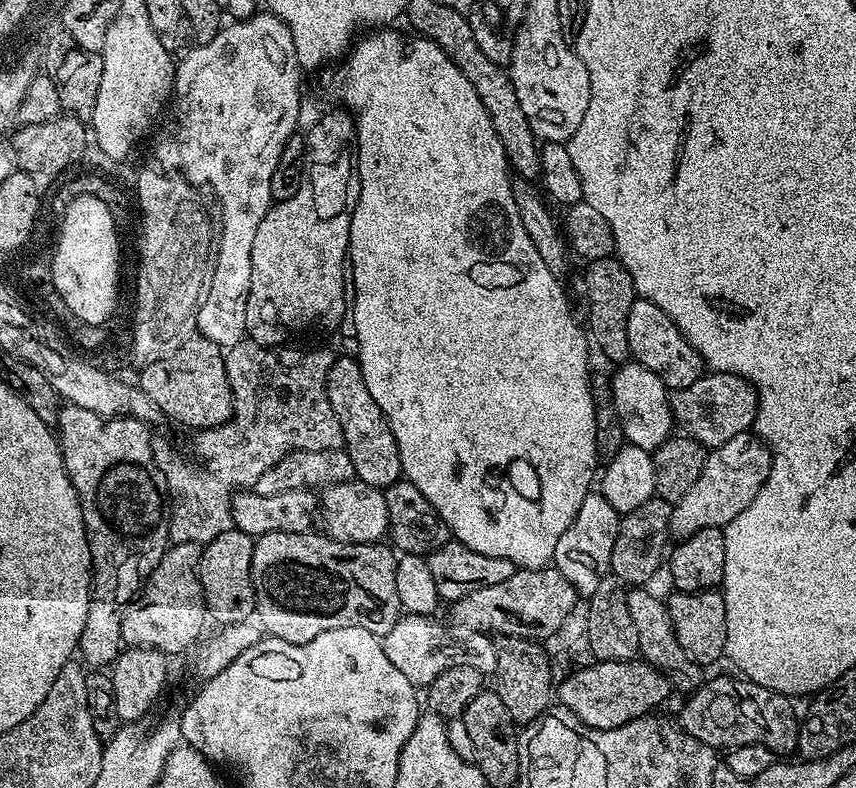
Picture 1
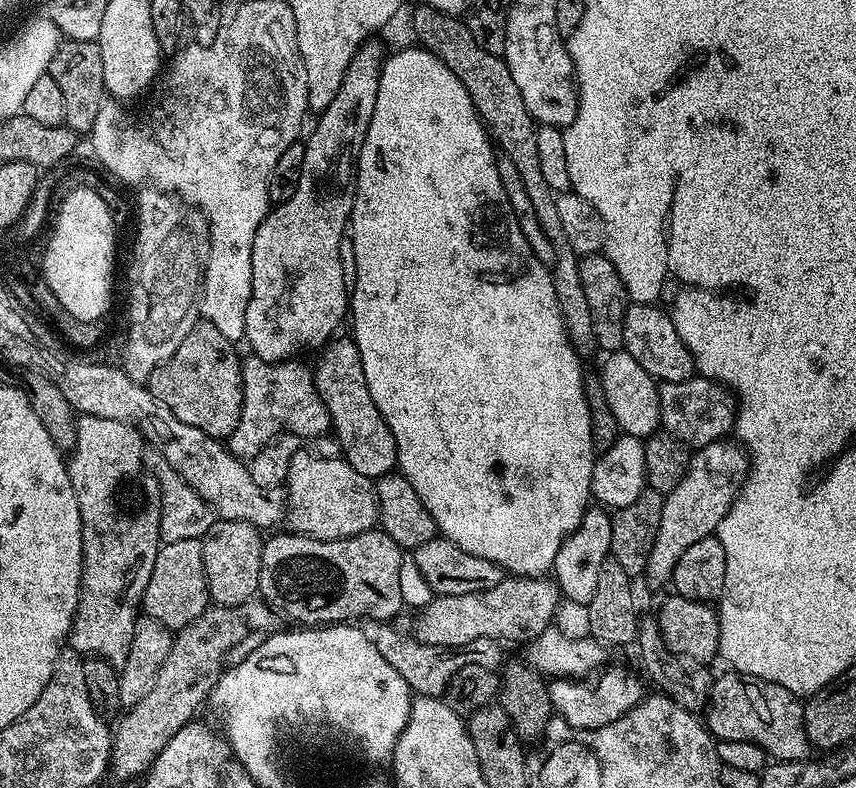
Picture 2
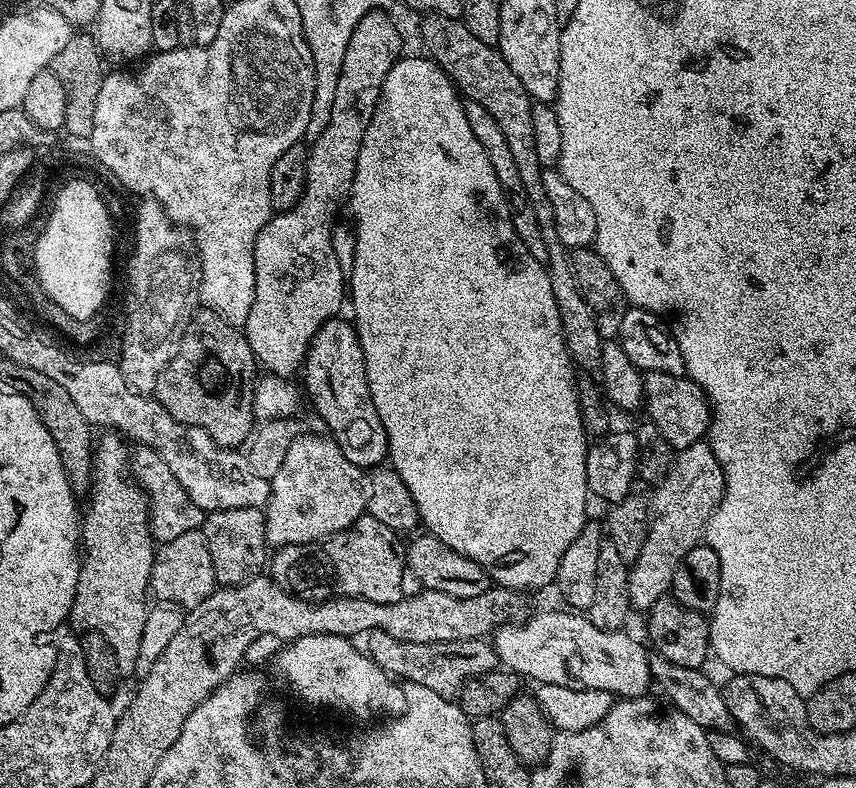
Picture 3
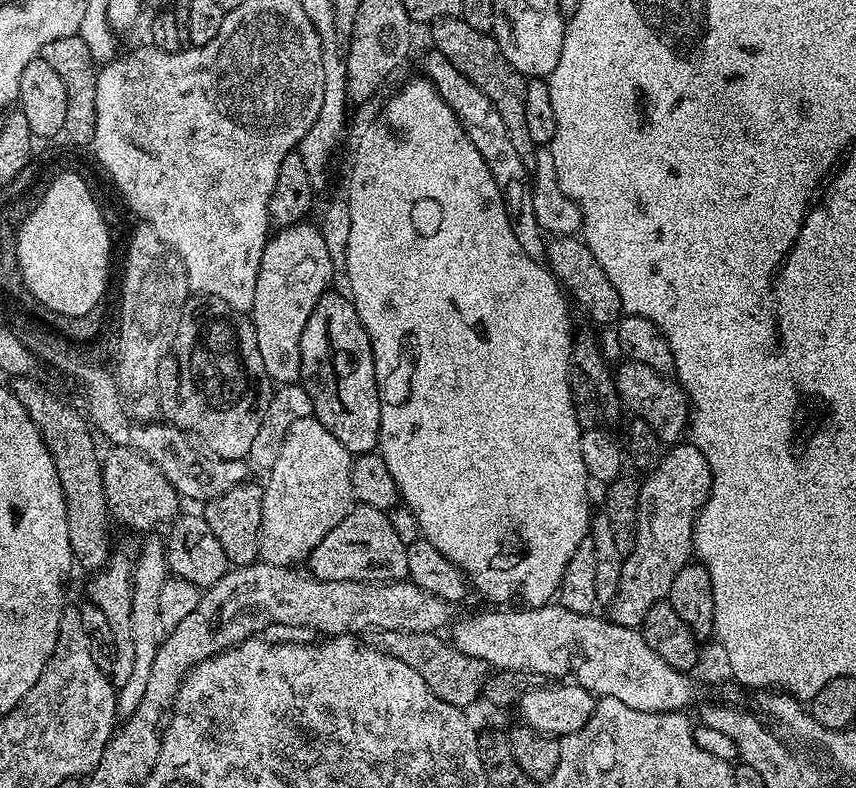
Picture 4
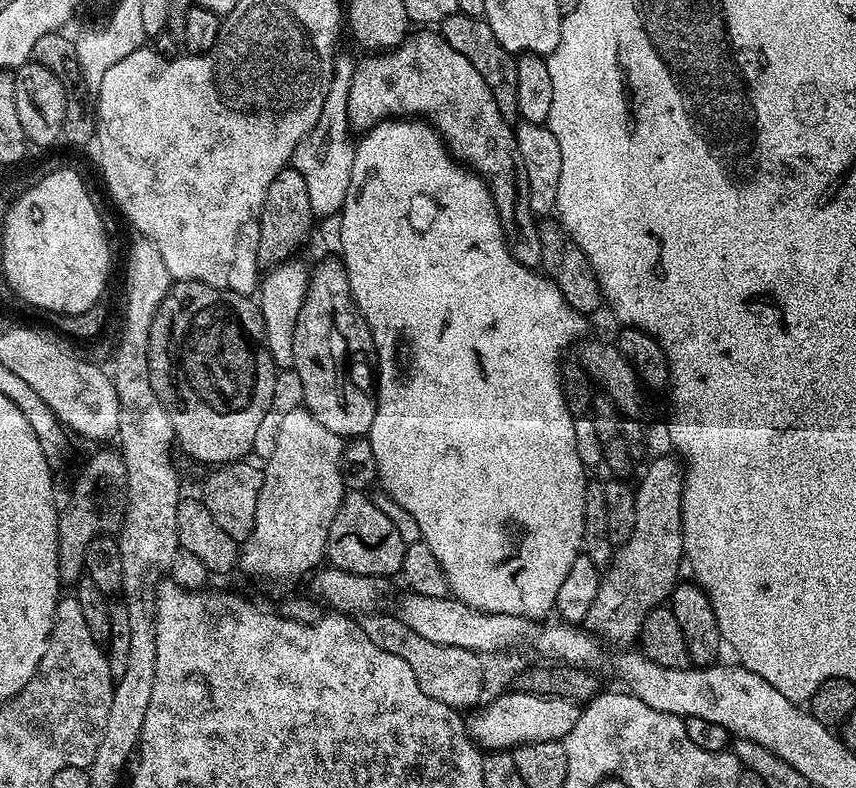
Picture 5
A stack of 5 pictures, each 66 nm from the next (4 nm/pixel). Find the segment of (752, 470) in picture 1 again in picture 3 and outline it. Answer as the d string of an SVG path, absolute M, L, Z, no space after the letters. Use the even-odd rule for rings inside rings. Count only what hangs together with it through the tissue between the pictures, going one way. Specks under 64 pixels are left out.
M701 442L689 448L679 449L675 453L672 467L668 469L666 475L655 485L653 496L650 496L650 519L648 521L648 533L646 542L642 546L642 554L631 561L628 569L629 574L629 598L631 607L638 610L646 610L658 602L658 598L669 595L674 578L674 570L694 550L696 545L704 540L704 531L714 514L714 510L722 502L724 497L724 468L714 458L714 450L707 442Z

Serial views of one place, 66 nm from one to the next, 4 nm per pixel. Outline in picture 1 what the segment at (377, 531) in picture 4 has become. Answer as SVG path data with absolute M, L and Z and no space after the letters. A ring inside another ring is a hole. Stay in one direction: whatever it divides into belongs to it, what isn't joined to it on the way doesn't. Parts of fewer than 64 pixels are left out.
M271 532L255 537L252 559L255 619L260 621L268 636L291 644L305 644L326 630L338 630L342 626L362 626L362 630L370 630L383 638L402 620L396 581L397 553L384 542L347 544L317 532Z

